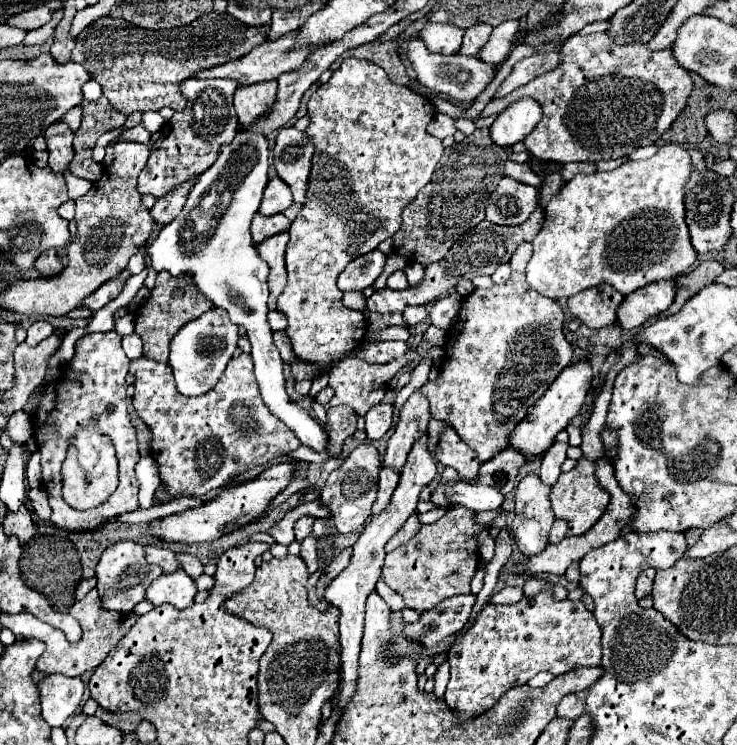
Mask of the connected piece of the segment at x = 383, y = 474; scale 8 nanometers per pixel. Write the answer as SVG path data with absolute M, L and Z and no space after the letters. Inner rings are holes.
M421 436L421 440L409 452L407 464L401 470L401 480L399 480L399 472L397 470L385 468L385 466L381 468L379 478L377 478L377 500L373 504L373 518L369 520L369 524L365 526L365 530L359 534L359 540L353 546L353 558L349 562L349 566L325 590L325 600L329 604L335 604L341 610L341 620L339 620L339 630L341 630L341 686L337 690L337 698L333 700L333 706L339 712L339 718L337 718L335 726L339 724L339 720L343 716L343 710L347 708L347 704L349 704L353 692L355 692L355 686L357 686L357 660L359 660L359 648L361 648L361 636L363 636L365 600L367 600L369 592L375 588L377 578L381 576L383 558L385 558L383 546L401 528L401 524L405 524L405 520L415 512L417 502L419 502L421 488L425 484L429 484L435 478L435 474L437 474L435 458L425 448L425 440L427 438Z

